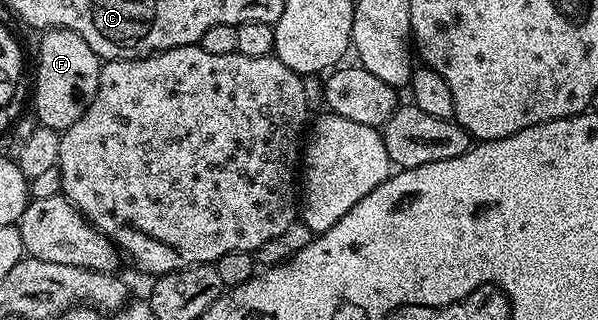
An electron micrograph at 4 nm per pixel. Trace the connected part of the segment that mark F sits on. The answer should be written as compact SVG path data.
M62 27L46 30L37 47L37 88L31 95L31 107L35 112L36 122L42 127L50 127L58 133L65 131L91 105L95 93L99 89L99 73L103 62L79 37L79 33L68 31Z

